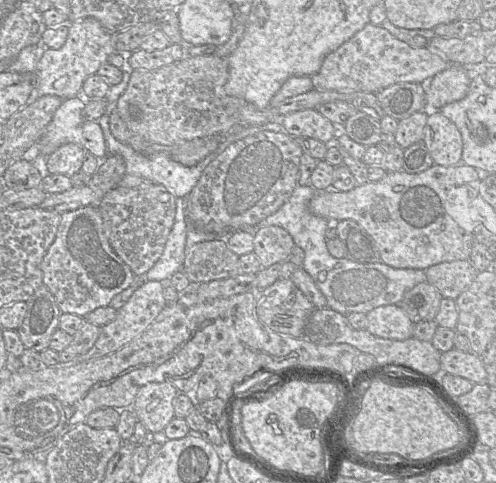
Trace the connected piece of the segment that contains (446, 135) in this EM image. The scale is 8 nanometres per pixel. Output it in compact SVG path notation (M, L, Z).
M425 108L428 115L422 142L434 165L455 166L462 163L463 140L457 126L440 111Z

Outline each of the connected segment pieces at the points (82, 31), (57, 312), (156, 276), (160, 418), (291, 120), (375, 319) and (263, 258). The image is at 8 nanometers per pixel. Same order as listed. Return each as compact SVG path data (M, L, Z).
M86 17L70 23L65 44L60 49L47 49L38 61L35 70L36 96L55 95L63 100L76 97L84 81L96 74L99 67L107 63L109 55L115 52L119 51L115 49L113 34L97 19Z
M44 284L27 301L27 306L26 316L17 333L26 348L42 352L49 348L62 312L55 297Z
M176 198L176 215L164 251L155 265L144 275L147 281L167 283L171 277L182 271L186 255L186 199Z
M149 382L139 389L130 408L148 431L163 431L175 417L174 398L178 393L170 383Z
M316 109L291 112L280 118L282 132L290 136L303 136L331 144L337 136L337 127Z
M398 304L376 307L366 316L366 330L377 337L406 340L413 335L415 324Z
M280 226L262 227L254 233L253 253L262 268L289 260L295 243L292 236Z

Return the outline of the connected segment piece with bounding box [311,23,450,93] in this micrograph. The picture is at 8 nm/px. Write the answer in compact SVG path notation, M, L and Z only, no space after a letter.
M368 23L325 57L320 70L311 76L311 82L313 88L318 91L377 93L397 83L422 83L449 65L427 47L410 47L382 26Z

